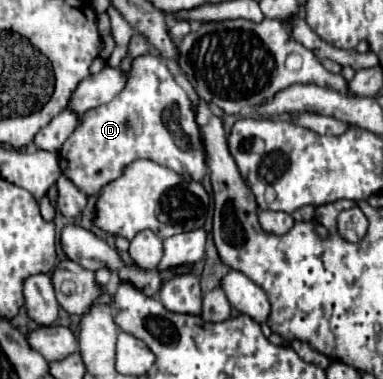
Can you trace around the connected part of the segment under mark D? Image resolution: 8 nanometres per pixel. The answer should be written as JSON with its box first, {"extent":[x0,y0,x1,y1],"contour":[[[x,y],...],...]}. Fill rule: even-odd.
{"extent":[59,56,209,196],"contour":[[[139,56],[131,66],[131,82],[127,82],[123,94],[117,94],[111,102],[83,114],[83,126],[71,134],[59,152],[61,172],[85,196],[99,194],[107,182],[121,174],[127,162],[137,158],[153,160],[185,178],[201,182],[209,168],[195,116],[197,104],[173,78],[169,68],[155,56]]]}

